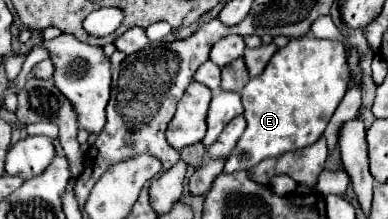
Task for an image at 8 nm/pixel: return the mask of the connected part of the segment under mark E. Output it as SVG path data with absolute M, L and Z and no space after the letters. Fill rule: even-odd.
M313 36L291 38L285 48L273 54L265 70L243 88L241 102L247 128L233 148L223 172L245 170L265 158L281 156L317 142L347 92L349 76L343 42L319 40Z

